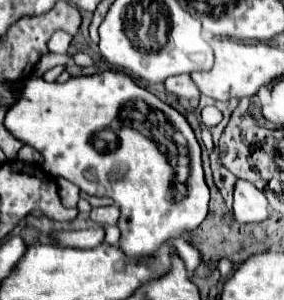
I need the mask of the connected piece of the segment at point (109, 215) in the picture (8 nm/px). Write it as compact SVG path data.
M115 205L91 209L91 221L95 221L95 223L101 225L101 227L117 225L117 219L119 219L119 207L115 207Z

